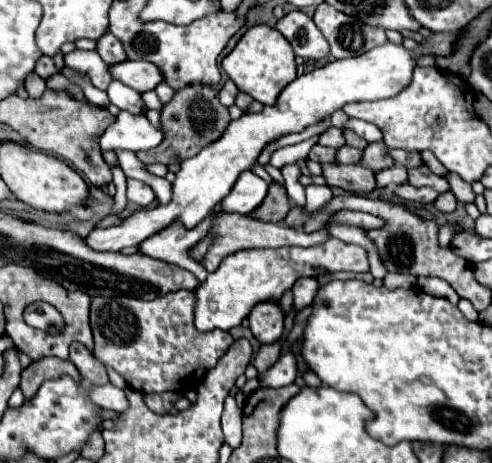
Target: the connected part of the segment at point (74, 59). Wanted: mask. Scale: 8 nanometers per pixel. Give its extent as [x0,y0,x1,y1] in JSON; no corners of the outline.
[65,49,111,91]

